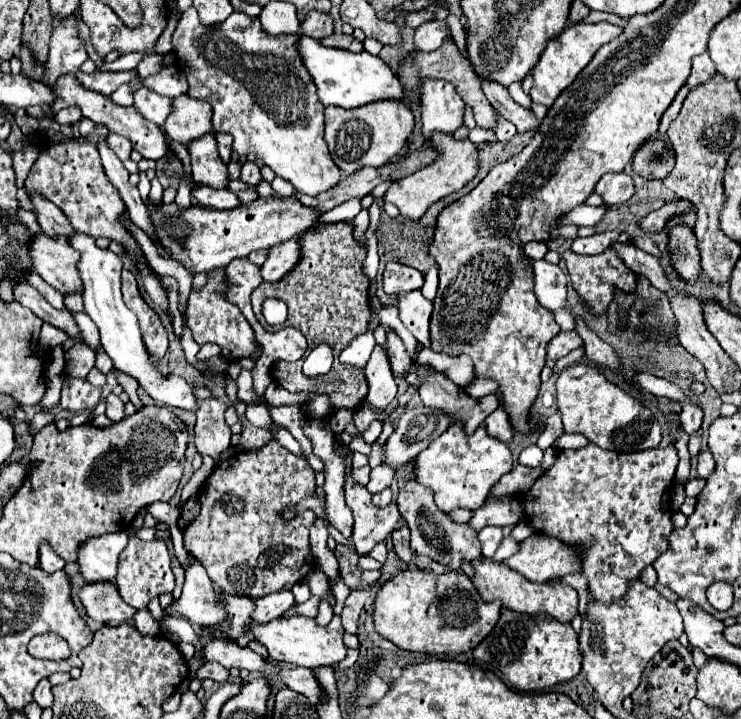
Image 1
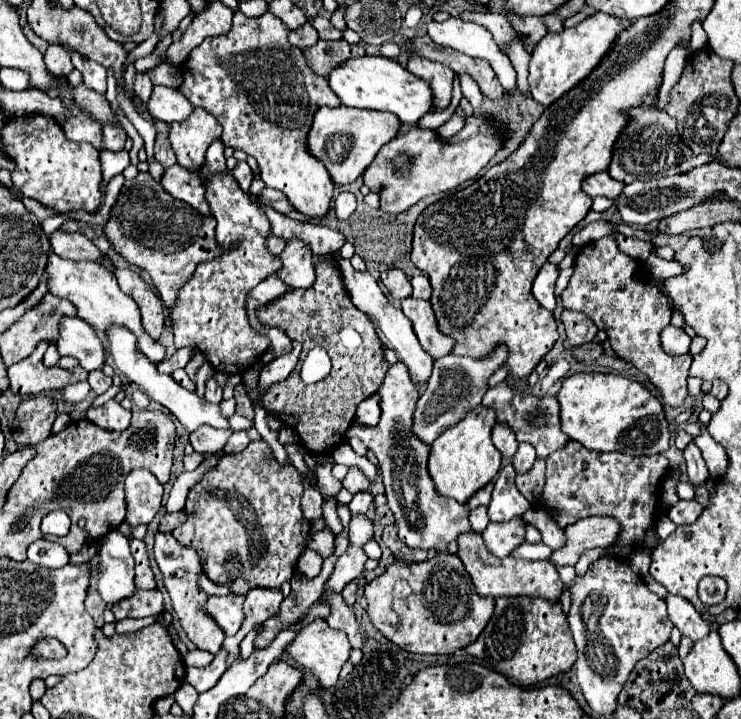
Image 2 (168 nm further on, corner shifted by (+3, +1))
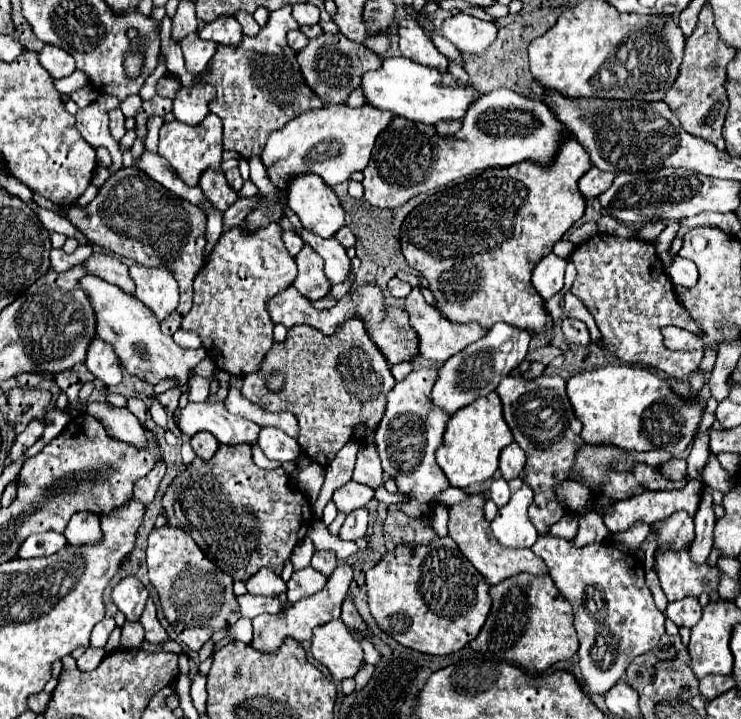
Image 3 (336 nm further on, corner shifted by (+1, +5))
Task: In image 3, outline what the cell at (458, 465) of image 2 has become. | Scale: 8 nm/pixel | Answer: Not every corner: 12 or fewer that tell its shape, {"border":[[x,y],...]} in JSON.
{"border":[[500,397],[458,409],[436,461],[452,487],[490,479],[514,441]]}

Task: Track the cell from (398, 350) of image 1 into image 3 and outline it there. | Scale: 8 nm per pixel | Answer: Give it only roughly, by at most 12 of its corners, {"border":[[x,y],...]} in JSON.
{"border":[[438,367],[388,393],[376,429],[400,509],[426,519],[450,487],[434,453],[448,415],[432,403]]}

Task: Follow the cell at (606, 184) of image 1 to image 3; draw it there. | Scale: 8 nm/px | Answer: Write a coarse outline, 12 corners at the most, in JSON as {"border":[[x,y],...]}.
{"border":[[598,167],[586,171],[580,193],[588,197],[602,195],[614,181],[614,173]]}

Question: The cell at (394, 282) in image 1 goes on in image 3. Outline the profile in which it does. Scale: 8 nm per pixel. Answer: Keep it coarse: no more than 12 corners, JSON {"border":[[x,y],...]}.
{"border":[[396,277],[388,281],[388,291],[394,297],[408,297],[410,283]]}

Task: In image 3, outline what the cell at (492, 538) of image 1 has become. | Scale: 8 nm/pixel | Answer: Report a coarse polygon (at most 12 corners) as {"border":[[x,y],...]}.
{"border":[[522,485],[492,521],[504,547],[532,547],[532,497]]}

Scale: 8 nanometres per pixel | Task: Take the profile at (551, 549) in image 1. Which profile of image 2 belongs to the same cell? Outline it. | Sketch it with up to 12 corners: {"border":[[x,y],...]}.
{"border":[[606,517],[580,519],[564,529],[552,551],[556,567],[576,565],[586,551],[616,541],[620,525]]}

